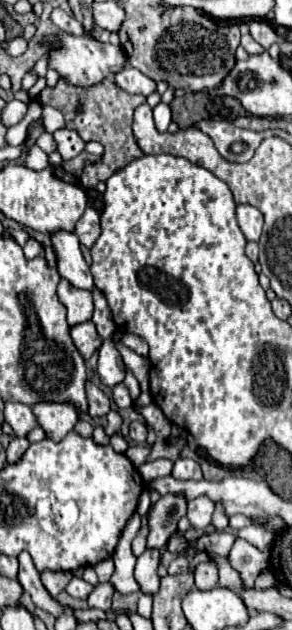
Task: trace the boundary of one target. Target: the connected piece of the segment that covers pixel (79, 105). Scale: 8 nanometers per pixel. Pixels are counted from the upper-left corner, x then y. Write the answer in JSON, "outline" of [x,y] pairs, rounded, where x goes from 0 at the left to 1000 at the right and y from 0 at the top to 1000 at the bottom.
{"outline":[[[216,124],[195,130],[195,137],[182,140],[154,140],[140,149],[134,149],[134,162],[140,165],[168,165],[195,175],[216,178],[223,190],[229,190],[229,203],[243,206],[264,206],[271,216],[305,225],[305,222],[332,222],[360,232],[360,241],[353,241],[353,251],[325,260],[305,260],[291,263],[284,270],[284,279],[277,279],[277,292],[291,298],[325,298],[332,289],[366,289],[401,270],[428,267],[442,257],[469,254],[490,248],[490,241],[469,225],[462,225],[462,216],[455,216],[455,206],[449,206],[449,197],[455,197],[455,181],[462,171],[476,165],[500,162],[500,154],[486,151],[442,149],[442,146],[421,146],[387,127],[360,124],[346,127],[339,133],[318,133],[318,137],[298,137],[298,140],[277,140],[277,137],[250,137],[236,130],[223,130]]]}

